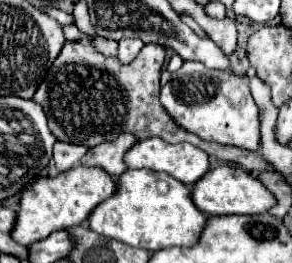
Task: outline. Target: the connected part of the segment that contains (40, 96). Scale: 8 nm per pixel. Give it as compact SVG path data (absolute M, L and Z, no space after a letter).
M65 41L59 57L53 61L43 83L33 95L33 101L39 103L47 115L51 133L65 143L95 147L103 141L115 141L123 133L135 133L135 139L161 137L167 143L191 143L211 157L237 163L245 171L275 171L259 153L247 153L247 149L235 149L229 145L207 143L183 129L179 129L173 119L167 115L159 103L159 75L167 59L167 49L161 45L145 45L135 61L123 65L119 59L105 57L97 53L91 45L83 41Z

